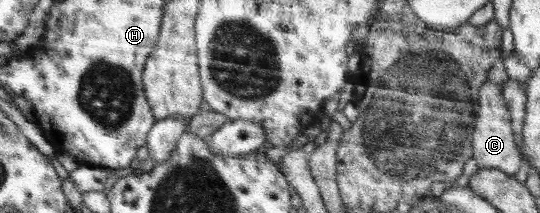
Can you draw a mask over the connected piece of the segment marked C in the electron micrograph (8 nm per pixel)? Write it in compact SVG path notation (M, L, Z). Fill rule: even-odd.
M501 61L495 65L489 79L479 89L472 158L477 162L478 169L500 169L503 173L513 176L519 171L523 157L513 133L511 111L504 99L504 85L508 81L505 63Z

